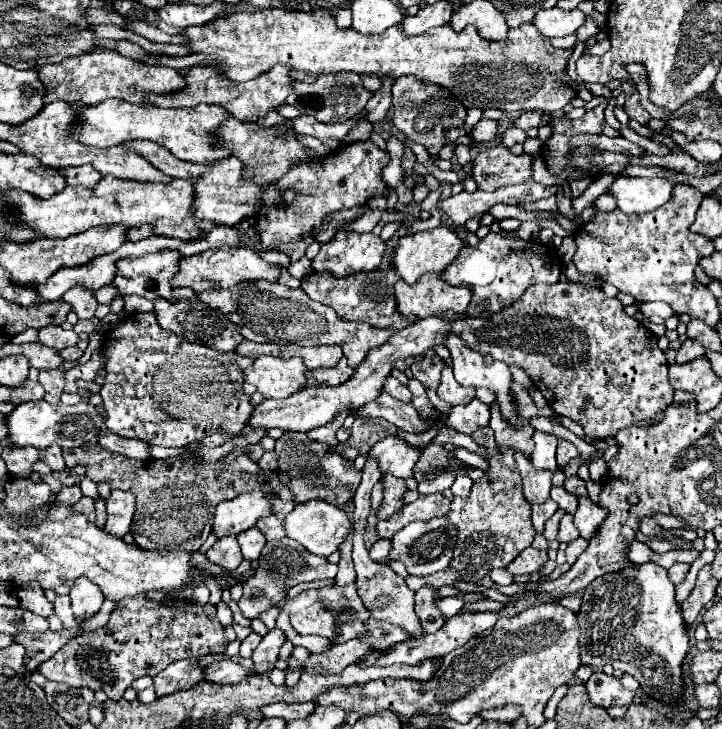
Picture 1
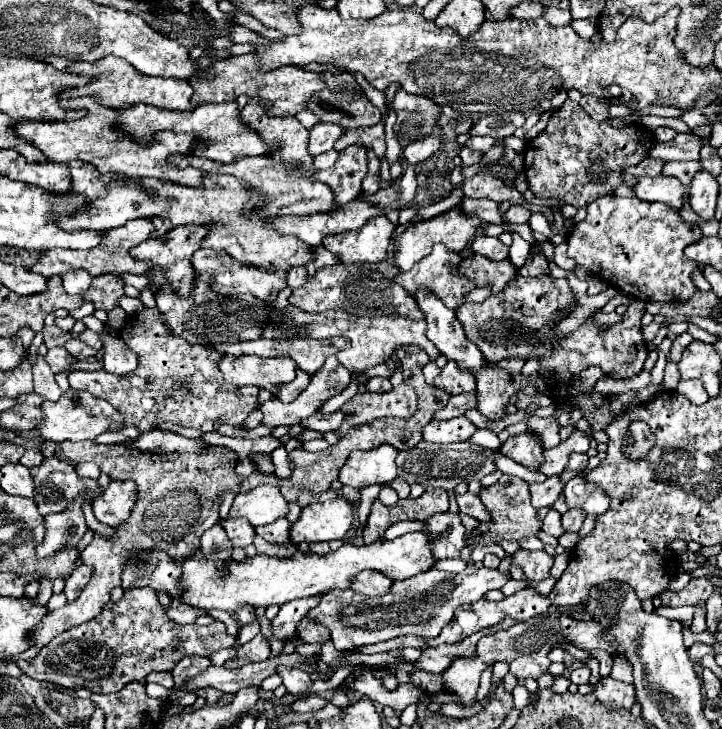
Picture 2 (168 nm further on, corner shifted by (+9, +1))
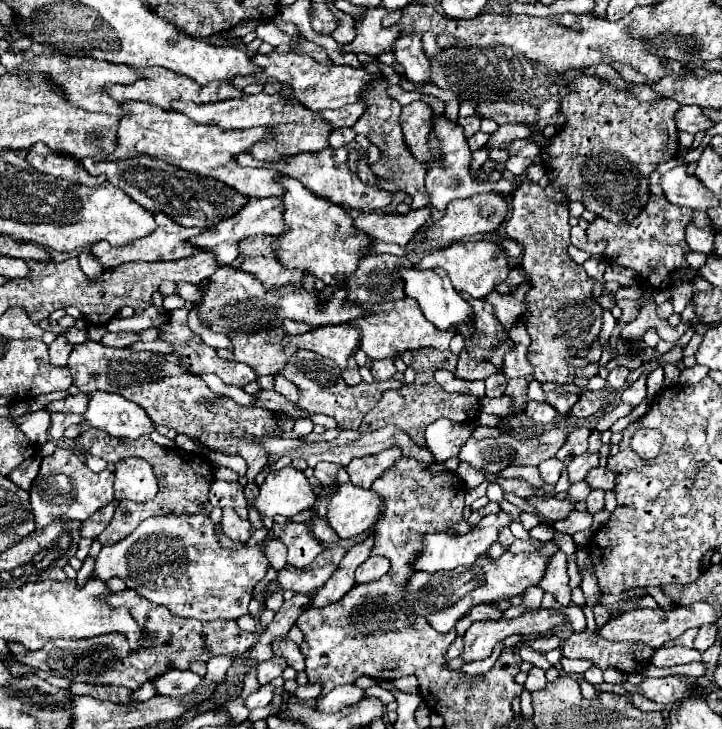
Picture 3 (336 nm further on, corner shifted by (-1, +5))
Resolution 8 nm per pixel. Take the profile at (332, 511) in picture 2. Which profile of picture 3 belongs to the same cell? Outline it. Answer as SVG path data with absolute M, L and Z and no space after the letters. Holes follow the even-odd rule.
M350 482L338 486L338 494L328 504L328 522L340 538L352 538L372 530L380 520L384 498L374 490L358 488Z

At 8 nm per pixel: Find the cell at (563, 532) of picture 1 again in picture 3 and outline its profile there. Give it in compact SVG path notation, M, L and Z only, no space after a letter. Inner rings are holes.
M592 490L586 498L586 504L588 504L590 514L600 512L604 508L604 490Z

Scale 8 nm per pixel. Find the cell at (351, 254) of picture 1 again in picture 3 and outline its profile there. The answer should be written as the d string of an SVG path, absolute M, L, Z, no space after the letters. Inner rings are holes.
M418 208L410 210L408 214L386 214L386 212L368 212L360 214L354 220L354 226L368 236L382 240L382 242L394 242L400 246L406 246L410 240L414 240L416 232L428 222L432 216L430 208Z

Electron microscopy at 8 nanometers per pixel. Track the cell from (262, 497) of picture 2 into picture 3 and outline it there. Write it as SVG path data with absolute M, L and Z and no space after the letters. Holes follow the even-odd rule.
M286 466L266 476L254 506L264 516L274 518L276 514L296 516L314 504L316 494L304 472L296 470L294 466Z

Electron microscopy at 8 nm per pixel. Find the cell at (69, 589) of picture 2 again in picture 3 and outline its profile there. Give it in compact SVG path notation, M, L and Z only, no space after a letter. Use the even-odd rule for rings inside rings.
M164 514L146 518L130 536L112 546L104 546L96 558L94 574L100 576L100 580L104 582L114 576L122 578L130 590L136 590L140 596L144 596L154 604L168 606L168 610L176 616L196 620L216 620L216 618L236 620L248 612L252 590L266 576L268 566L270 562L264 554L262 544L244 544L238 550L222 548L216 536L216 528L210 516L206 514Z

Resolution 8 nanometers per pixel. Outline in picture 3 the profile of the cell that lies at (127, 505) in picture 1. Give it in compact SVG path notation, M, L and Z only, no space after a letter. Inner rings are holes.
M126 458L116 464L114 470L116 500L148 502L158 492L158 482L152 466L142 458Z

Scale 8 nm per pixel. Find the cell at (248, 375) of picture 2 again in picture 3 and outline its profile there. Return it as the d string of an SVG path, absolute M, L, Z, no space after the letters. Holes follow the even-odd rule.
M281 327L272 328L272 330L260 330L260 332L232 332L228 334L232 342L232 350L228 348L218 348L218 356L234 362L246 362L248 366L254 368L254 372L260 374L276 374L284 364L288 362L289 357L294 353L291 347L282 346L282 338L286 336Z

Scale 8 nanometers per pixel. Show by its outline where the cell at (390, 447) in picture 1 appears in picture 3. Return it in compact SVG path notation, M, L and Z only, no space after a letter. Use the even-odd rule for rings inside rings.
M390 448L390 450L384 450L384 452L374 454L374 456L354 458L346 466L350 482L356 484L356 486L360 486L360 488L370 488L372 482L376 478L380 478L382 472L386 472L400 456L402 456L400 448Z

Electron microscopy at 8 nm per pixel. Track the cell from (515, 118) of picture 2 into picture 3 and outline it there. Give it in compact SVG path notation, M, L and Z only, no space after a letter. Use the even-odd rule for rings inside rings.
M506 124L506 126L498 126L496 132L490 134L490 140L486 144L486 148L506 148L510 142L514 140L524 140L530 136L530 128L522 128L518 124Z

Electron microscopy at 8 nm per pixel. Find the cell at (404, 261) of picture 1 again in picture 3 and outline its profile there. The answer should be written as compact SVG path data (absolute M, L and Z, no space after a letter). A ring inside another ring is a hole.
M490 192L490 194L474 194L468 198L454 198L448 204L444 216L426 230L426 246L436 250L438 246L446 246L450 242L462 240L462 238L472 236L472 234L494 232L504 222L506 214L508 214L508 204L506 204L506 198L502 194Z

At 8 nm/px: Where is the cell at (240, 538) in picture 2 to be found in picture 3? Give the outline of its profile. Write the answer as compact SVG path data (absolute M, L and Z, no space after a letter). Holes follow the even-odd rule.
M214 480L210 486L210 504L224 508L230 506L238 512L238 516L248 518L248 510L246 510L246 498L242 492L242 484L240 482L222 482L222 480Z

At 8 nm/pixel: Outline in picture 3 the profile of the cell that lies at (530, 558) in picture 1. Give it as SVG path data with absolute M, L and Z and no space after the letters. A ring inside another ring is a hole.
M560 552L560 556L552 556L552 564L548 564L548 572L544 574L544 580L540 582L540 588L544 592L550 592L562 606L570 604L570 586L568 586L568 574L566 574L566 556Z

